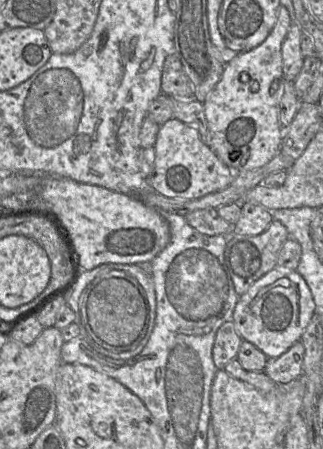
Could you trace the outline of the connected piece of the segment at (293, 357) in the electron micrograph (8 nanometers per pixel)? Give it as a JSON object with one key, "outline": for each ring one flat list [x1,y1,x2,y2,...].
{"outline":[[301,342,293,344,284,354,277,358,267,358,264,373,277,384,287,384,302,374,304,347]]}

